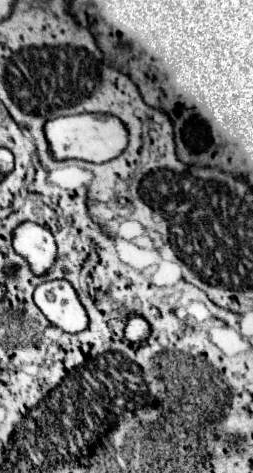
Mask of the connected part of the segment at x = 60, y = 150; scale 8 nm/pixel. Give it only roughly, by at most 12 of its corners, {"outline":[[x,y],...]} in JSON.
{"outline":[[60,116],[44,124],[54,160],[108,162],[128,144],[120,120]]}

